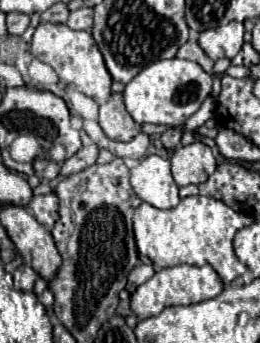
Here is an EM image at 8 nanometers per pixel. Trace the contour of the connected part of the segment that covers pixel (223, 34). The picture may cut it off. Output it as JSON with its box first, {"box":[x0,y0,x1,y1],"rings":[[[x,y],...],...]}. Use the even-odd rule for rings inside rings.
{"box":[198,21,244,59],"rings":[[[230,21],[228,25],[206,29],[198,35],[198,45],[204,49],[204,53],[210,59],[228,57],[232,59],[244,43],[244,25],[238,21]]]}

